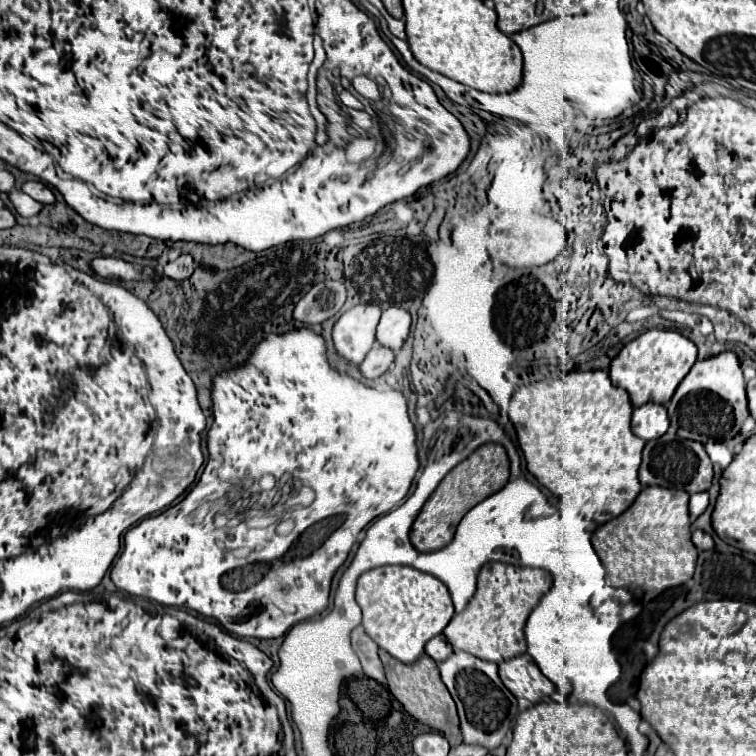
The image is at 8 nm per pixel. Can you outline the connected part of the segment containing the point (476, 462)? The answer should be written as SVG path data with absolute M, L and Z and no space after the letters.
M487 443L473 451L465 461L461 461L433 491L433 495L423 505L419 517L411 527L411 543L417 551L437 551L451 543L457 523L463 515L473 509L483 499L501 491L509 481L509 457L503 445Z

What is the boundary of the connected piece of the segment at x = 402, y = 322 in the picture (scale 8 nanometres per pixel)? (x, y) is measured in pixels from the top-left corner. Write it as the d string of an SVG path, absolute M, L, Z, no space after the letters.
M389 307L383 311L377 329L377 341L399 351L411 331L411 313L403 307Z

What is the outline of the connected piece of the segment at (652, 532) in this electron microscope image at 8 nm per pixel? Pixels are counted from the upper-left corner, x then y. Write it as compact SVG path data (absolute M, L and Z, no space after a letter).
M653 485L643 487L627 513L595 531L593 545L605 563L607 585L625 587L641 603L649 603L663 591L687 583L699 557L699 549L691 541L689 493Z

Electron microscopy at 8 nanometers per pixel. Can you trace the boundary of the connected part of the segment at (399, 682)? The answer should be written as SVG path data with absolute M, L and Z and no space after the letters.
M379 651L379 657L383 659L385 665L385 673L387 673L387 685L389 691L393 693L393 697L405 707L405 711L409 715L413 715L419 723L429 725L431 729L435 729L437 733L443 733L443 737L447 737L451 747L461 745L461 733L459 733L459 717L457 717L457 709L455 709L455 701L451 699L445 683L441 681L437 663L423 653L415 663L407 665L401 663L399 659L391 657L387 651Z

